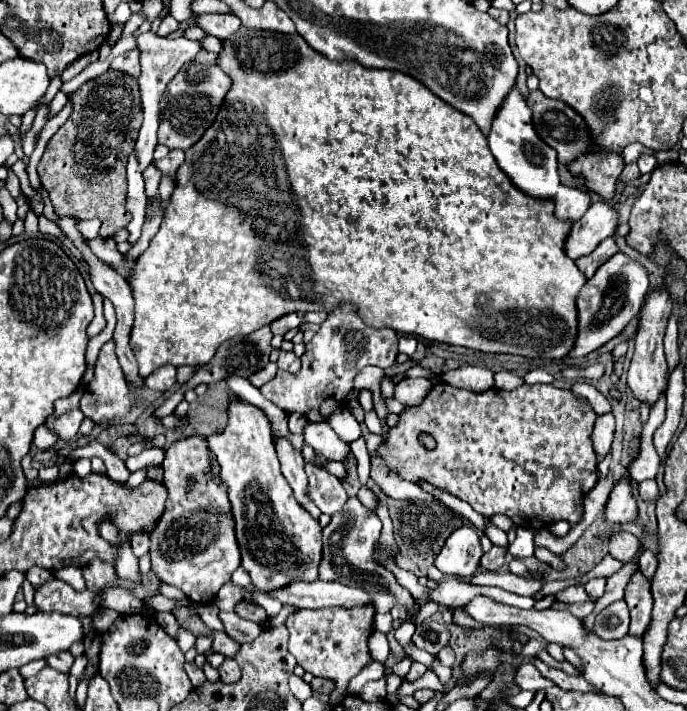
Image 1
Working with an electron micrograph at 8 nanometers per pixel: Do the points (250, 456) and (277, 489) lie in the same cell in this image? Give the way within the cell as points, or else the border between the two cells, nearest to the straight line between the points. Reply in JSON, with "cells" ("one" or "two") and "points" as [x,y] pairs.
{"cells":"one","points":[[265,470]]}

